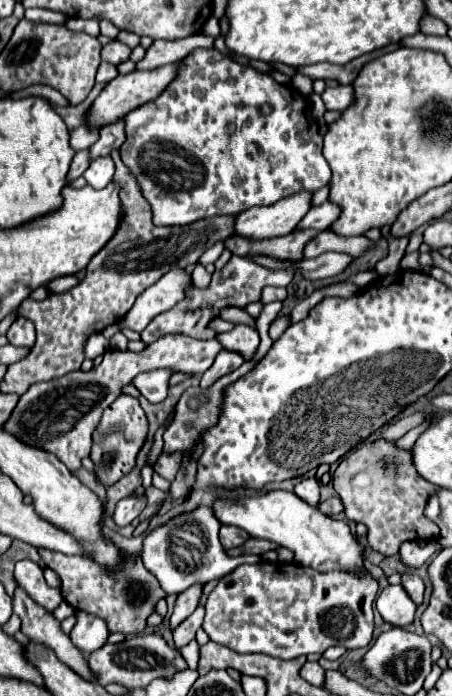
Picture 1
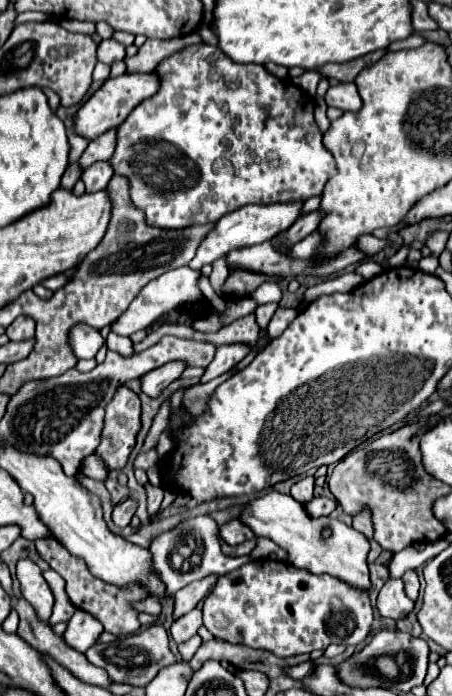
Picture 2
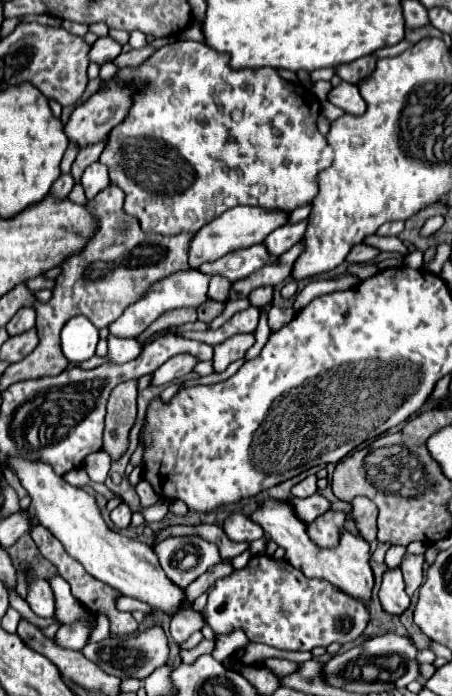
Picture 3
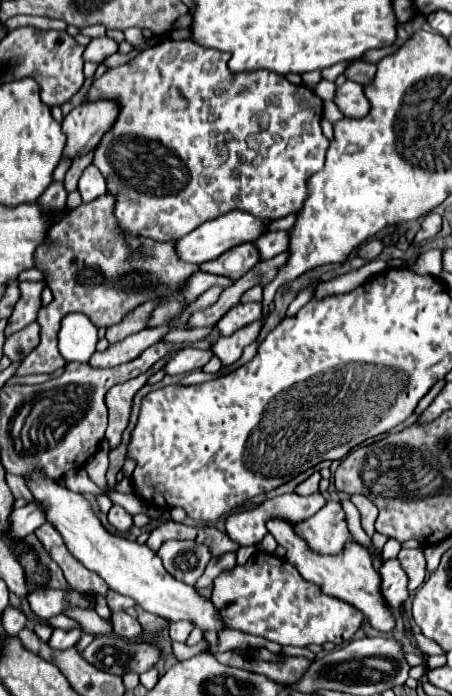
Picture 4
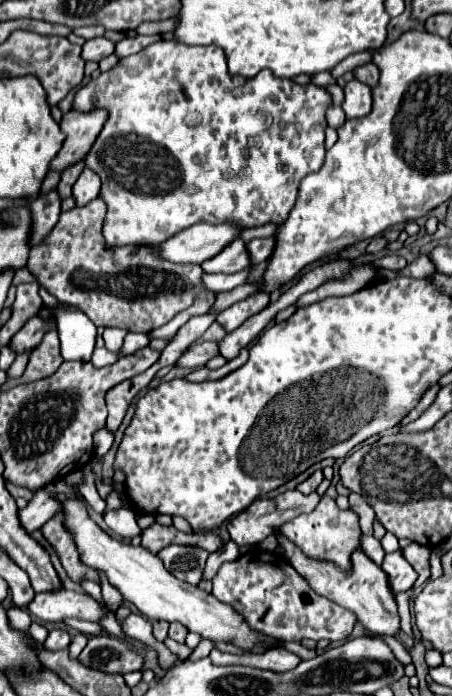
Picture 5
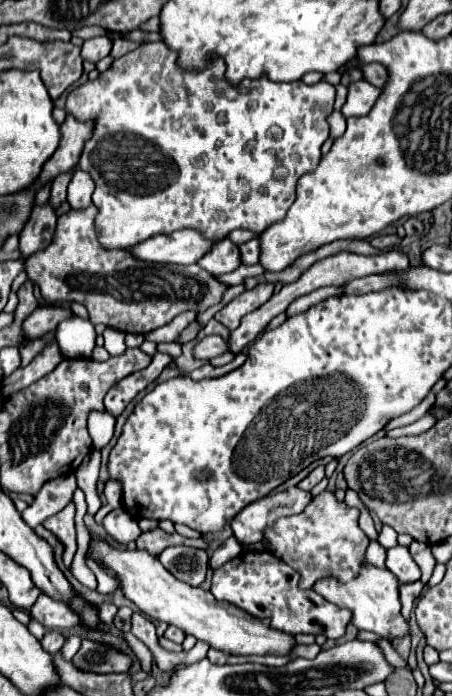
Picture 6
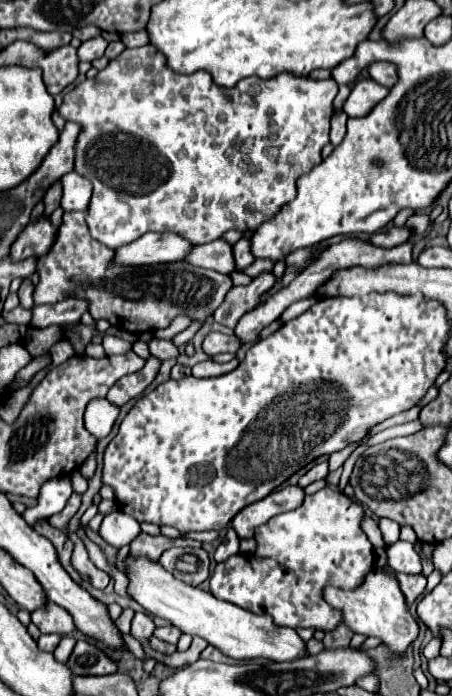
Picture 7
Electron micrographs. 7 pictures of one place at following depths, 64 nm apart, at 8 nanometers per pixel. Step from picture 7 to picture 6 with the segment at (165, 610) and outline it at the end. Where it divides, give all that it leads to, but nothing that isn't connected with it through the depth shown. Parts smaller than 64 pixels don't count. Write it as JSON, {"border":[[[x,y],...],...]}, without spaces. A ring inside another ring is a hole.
{"border":[[[90,536],[90,546],[86,556],[108,570],[112,570],[120,582],[120,588],[128,600],[132,600],[142,614],[152,620],[162,620],[184,628],[186,634],[196,636],[198,640],[208,642],[212,648],[224,650],[228,654],[292,654],[292,646],[296,640],[284,632],[272,630],[264,620],[242,612],[234,604],[218,602],[210,592],[202,590],[200,586],[194,588],[176,580],[156,556],[148,554],[146,550],[126,550],[126,548],[112,548],[100,536]]]}

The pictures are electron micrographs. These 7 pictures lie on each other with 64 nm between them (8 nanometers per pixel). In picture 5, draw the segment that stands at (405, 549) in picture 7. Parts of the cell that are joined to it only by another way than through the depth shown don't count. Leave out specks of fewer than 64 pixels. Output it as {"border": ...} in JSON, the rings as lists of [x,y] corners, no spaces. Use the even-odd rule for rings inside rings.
{"border":[[[392,552],[392,554],[386,554],[382,566],[380,566],[388,578],[390,578],[390,588],[392,588],[392,594],[400,594],[400,592],[406,592],[412,588],[414,580],[416,580],[416,572],[412,570],[412,566],[406,562],[406,558],[402,556],[402,552]]]}

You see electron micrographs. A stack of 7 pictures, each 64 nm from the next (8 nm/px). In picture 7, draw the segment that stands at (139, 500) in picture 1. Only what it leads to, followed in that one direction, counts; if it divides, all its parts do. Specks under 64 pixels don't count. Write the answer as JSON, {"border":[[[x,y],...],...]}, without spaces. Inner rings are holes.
{"border":[[[120,510],[106,514],[104,522],[100,526],[100,536],[116,548],[130,544],[138,534],[140,534],[140,524],[132,516],[124,514]]]}

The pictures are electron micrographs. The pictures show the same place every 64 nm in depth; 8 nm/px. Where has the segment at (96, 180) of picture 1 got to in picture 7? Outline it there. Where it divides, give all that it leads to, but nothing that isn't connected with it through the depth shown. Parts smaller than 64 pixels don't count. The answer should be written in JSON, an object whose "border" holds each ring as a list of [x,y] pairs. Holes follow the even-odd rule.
{"border":[[[70,172],[62,178],[62,208],[64,210],[86,210],[92,196],[92,184],[78,172]]]}

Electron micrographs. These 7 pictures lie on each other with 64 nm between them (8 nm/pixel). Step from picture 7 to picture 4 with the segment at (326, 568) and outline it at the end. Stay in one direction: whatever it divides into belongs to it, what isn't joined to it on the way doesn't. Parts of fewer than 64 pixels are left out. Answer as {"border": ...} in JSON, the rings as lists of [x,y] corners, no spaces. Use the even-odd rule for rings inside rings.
{"border":[[[326,502],[310,520],[296,524],[296,532],[308,542],[314,552],[338,554],[348,540],[352,540],[340,502]]]}

